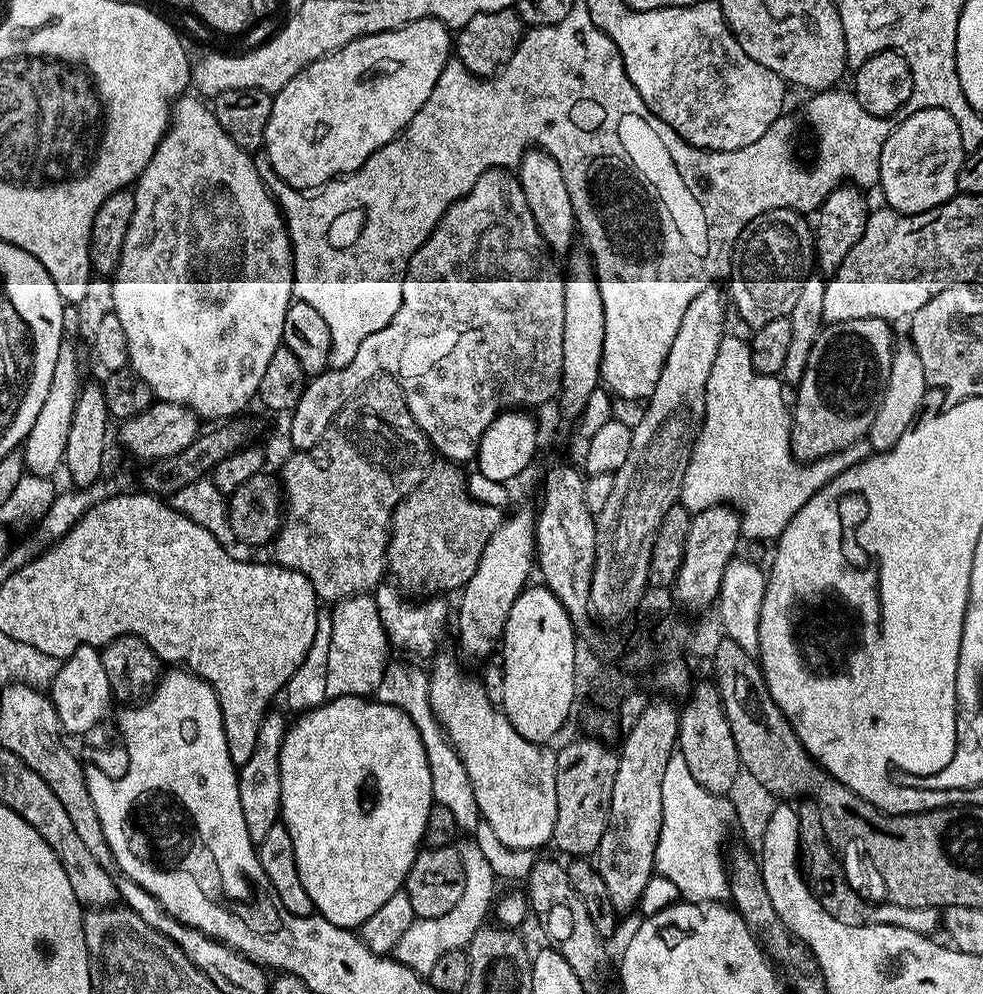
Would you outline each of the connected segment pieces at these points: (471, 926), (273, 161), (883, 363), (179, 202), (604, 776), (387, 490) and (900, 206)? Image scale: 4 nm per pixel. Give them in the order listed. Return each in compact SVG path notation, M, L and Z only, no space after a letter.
M467 842L464 845L460 844L458 849L462 868L465 870L462 898L458 899L458 902L440 918L416 919L410 926L410 930L406 930L406 934L402 934L398 946L394 946L394 950L390 954L392 959L397 960L399 964L414 970L419 976L425 978L430 974L430 970L434 970L438 958L442 958L442 954L446 954L446 950L467 949L470 938L474 938L474 934L487 921L484 919L489 919L494 901L498 896L498 891L496 892L498 877L490 868L490 863L486 862L486 857L478 846L473 842Z
M422 18L389 32L363 36L346 46L342 46L337 52L332 52L328 56L323 56L307 64L298 74L294 74L294 78L290 78L290 82L286 82L286 86L282 86L280 91L275 93L272 98L270 122L266 122L262 152L276 172L276 178L284 180L291 188L297 190L319 190L325 184L341 176L347 176L349 172L357 172L379 148L396 139L403 132L405 126L414 118L414 114L418 114L418 110L422 110L426 98L430 98L430 90L434 90L434 86L438 82L442 70L448 65L453 52L454 36L450 29L441 20Z
M854 318L850 322L825 323L821 327L810 350L806 370L795 389L796 404L794 400L790 408L792 454L797 461L821 460L824 456L846 450L854 442L867 437L874 422L874 414L878 414L878 406L884 400L884 391L890 378L890 362L894 347L892 328L893 325L882 318Z
M185 94L173 103L172 115L168 121L168 128L165 130L163 138L158 142L158 146L154 150L150 162L146 168L142 170L142 174L136 179L134 185L134 218L130 218L130 230L126 230L126 242L122 242L120 261L110 280L110 283L112 283L112 304L110 304L110 308L111 311L116 313L118 322L122 322L122 330L126 330L128 362L131 371L135 372L138 378L142 378L142 382L146 382L146 386L150 386L153 397L155 397L157 401L165 400L171 404L181 404L184 408L189 408L190 411L196 413L201 421L207 422L207 420L216 420L212 422L224 422L229 418L239 417L241 413L243 413L240 411L242 411L251 400L254 400L254 397L259 393L262 374L266 370L266 365L270 362L274 350L278 350L282 347L286 310L288 309L288 305L293 303L294 300L292 294L292 244L288 241L288 225L285 224L284 217L276 201L273 200L271 191L265 186L264 180L261 179L258 174L256 160L253 159L249 153L245 152L243 148L238 147L234 142L234 138L230 138L230 134L226 134L226 130L222 130L222 126L218 122L215 111L213 111L209 105L207 108L203 103L207 104L203 99L197 98L192 94Z
M596 738L572 740L556 752L556 793L558 818L551 843L568 858L588 858L595 853L608 825L614 774L618 774L619 755L607 743Z
M386 375L368 381L345 402L315 446L291 454L293 456L285 462L282 475L286 511L274 541L275 563L302 573L314 586L321 601L335 602L371 593L386 576L392 512L406 494L422 482L434 463L434 449L428 443L427 434L420 429L418 422L414 422L400 384Z
M923 108L899 121L886 142L883 144L880 155L879 189L882 190L887 207L904 215L928 212L946 201L952 199L957 193L957 178L965 158L964 143L958 122L954 121L950 112L941 108Z

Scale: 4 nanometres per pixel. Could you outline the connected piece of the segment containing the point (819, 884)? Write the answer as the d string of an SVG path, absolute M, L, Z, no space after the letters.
M817 857L813 862L802 862L805 879L822 907L834 918L844 920L846 926L870 926L871 924L889 924L902 926L902 930L914 930L919 936L932 936L935 928L942 924L942 912L938 908L907 908L893 904L874 904L865 900L859 891L850 886L849 877L836 857L828 862L824 857Z

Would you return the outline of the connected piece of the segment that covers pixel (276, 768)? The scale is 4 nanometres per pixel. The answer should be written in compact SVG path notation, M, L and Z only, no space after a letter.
M276 710L269 711L264 717L262 726L258 726L258 743L254 745L254 754L250 754L250 759L238 768L238 802L242 802L246 831L250 833L253 844L257 846L262 842L262 838L266 838L270 826L274 826L280 820L280 799L282 798L280 755L288 725L289 721L283 720Z

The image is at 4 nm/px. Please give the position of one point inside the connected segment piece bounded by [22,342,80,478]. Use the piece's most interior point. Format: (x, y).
(43, 450)

